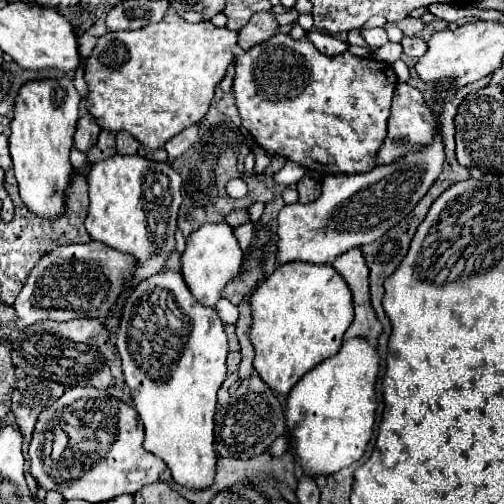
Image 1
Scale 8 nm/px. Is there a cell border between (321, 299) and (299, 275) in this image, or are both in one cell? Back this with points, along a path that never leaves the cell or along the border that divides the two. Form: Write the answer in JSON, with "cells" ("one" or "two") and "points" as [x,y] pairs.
{"cells":"one","points":[[313,284]]}

